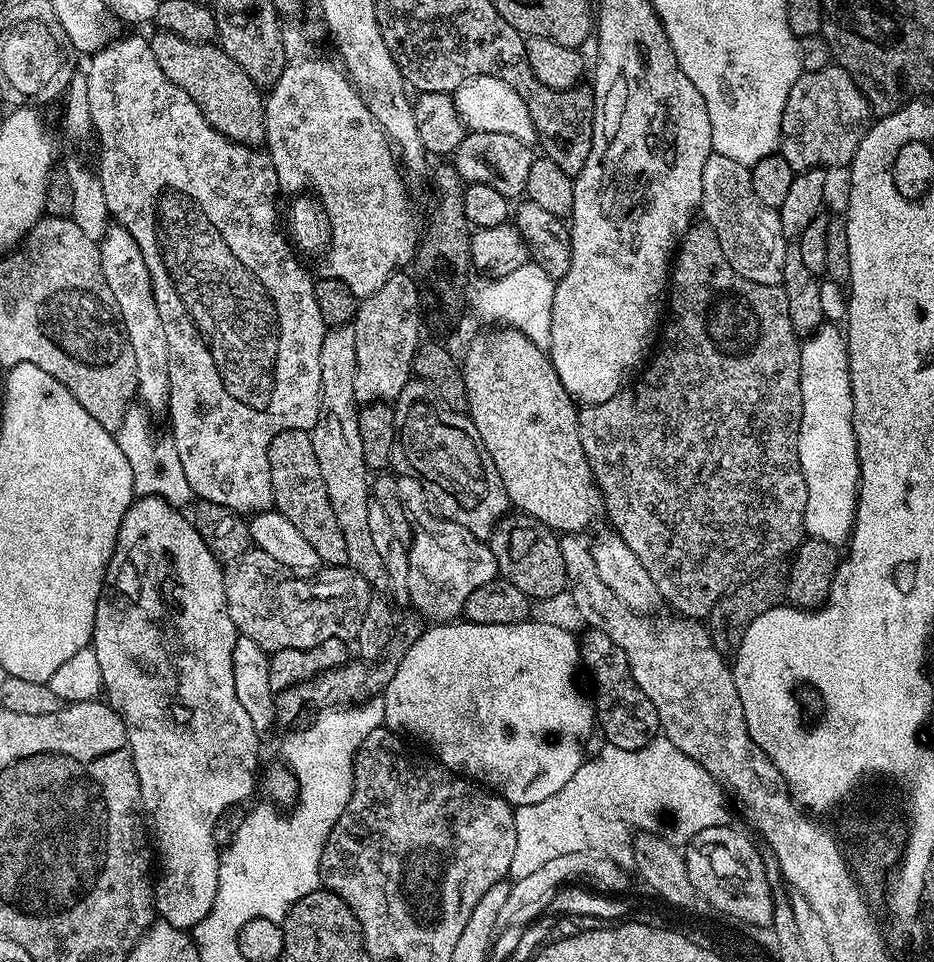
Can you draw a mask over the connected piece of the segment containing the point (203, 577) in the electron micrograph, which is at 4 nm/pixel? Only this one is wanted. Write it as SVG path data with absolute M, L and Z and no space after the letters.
M136 496L132 501L132 505L126 510L126 518L122 518L122 526L118 530L118 538L114 546L114 554L108 563L108 569L104 575L104 585L100 591L98 598L98 606L94 614L94 630L92 631L92 642L90 647L94 650L94 654L98 654L98 667L102 670L102 682L104 683L103 695L106 697L107 703L112 705L112 709L122 718L122 722L126 726L126 734L130 742L130 750L134 758L134 770L138 774L138 782L140 783L140 802L143 811L146 813L146 824L150 829L150 836L155 841L154 848L160 851L160 860L158 856L158 864L164 867L164 873L159 873L158 879L154 884L154 912L159 919L165 920L170 926L175 928L183 928L191 930L198 926L198 922L202 922L202 918L206 918L206 914L210 914L210 910L214 906L214 898L218 890L218 866L220 865L221 849L216 848L216 823L220 820L220 815L223 814L227 808L232 808L235 804L240 804L252 791L257 791L258 788L258 769L260 764L260 740L262 740L261 733L254 730L254 722L250 722L250 718L246 715L246 710L238 702L238 694L234 691L234 668L232 662L234 660L234 642L238 635L234 622L230 622L230 614L226 606L226 594L224 593L224 568L221 561L214 558L214 554L210 554L210 550L206 546L206 542L202 542L202 534L198 534L195 523L191 519L184 517L185 513L179 508L175 508L172 504L168 504L162 498L157 496Z

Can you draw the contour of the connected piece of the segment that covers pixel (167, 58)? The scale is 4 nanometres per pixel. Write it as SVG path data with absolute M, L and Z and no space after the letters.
M156 30L150 36L148 45L158 66L162 66L162 74L166 74L174 86L186 90L186 94L194 98L198 110L202 110L206 122L210 122L214 130L235 144L260 146L265 143L265 97L246 74L246 70L242 70L242 66L230 58L230 54L223 52L215 43L186 42L178 34L163 30Z

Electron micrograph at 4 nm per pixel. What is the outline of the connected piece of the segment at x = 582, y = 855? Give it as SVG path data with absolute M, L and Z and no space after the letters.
M579 852L578 854L562 854L558 858L538 866L526 878L512 880L510 894L506 897L506 920L512 924L527 925L541 915L542 906L547 905L553 895L565 885L581 885L586 889L603 894L620 894L624 888L625 869L606 856L595 852Z

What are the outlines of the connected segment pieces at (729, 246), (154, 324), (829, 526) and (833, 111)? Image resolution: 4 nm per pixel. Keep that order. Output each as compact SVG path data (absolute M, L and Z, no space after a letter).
M717 152L706 158L706 166L702 166L702 202L699 211L702 216L704 212L706 223L714 226L722 254L726 254L726 262L730 262L739 276L759 284L783 285L782 266L786 266L789 241L782 230L779 211L758 202L749 165L734 162L734 158L726 158Z
M115 222L109 223L98 243L106 286L110 286L110 291L118 301L118 310L122 314L122 322L130 338L130 346L134 346L136 394L139 403L143 404L149 413L167 413L170 398L168 377L170 346L166 342L166 329L162 326L162 318L158 318L158 306L154 302L150 272L146 270L142 252L138 250L136 239L121 224Z
M825 322L800 346L802 418L798 434L798 458L806 478L805 533L813 540L847 545L856 517L860 491L860 463L852 429L854 402L848 369L848 341L835 323Z
M829 66L816 73L801 71L790 90L790 98L786 98L786 110L782 110L778 152L790 162L793 173L808 168L833 170L843 164L845 167L851 165L869 127L868 99L845 68Z

